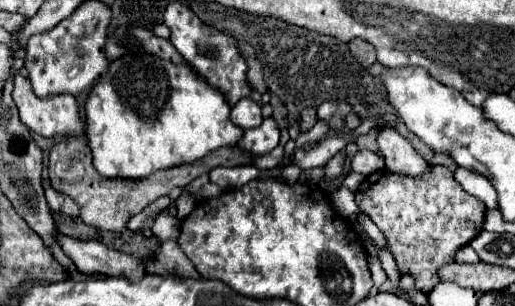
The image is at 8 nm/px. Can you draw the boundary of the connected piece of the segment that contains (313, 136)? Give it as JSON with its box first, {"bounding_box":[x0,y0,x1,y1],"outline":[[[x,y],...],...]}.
{"bounding_box":[295,120,329,148],"outline":[[[318,120],[317,123],[307,132],[301,133],[295,140],[295,148],[302,148],[309,142],[319,142],[324,139],[329,131],[325,121]]]}

